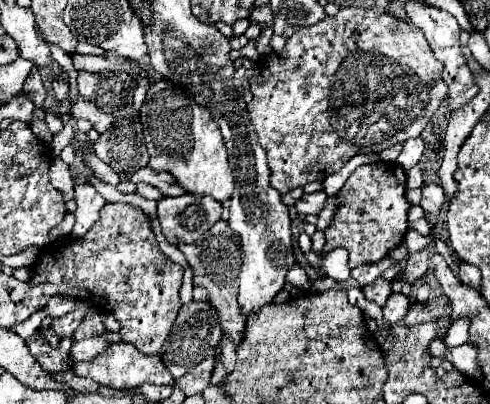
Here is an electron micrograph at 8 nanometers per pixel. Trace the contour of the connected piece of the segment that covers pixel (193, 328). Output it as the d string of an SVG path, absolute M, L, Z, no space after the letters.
M191 301L189 305L183 305L177 319L175 319L175 325L159 353L161 361L165 363L165 367L169 369L169 373L179 379L183 377L189 369L193 369L197 363L201 363L209 349L213 349L221 339L221 327L219 327L219 315L217 311L213 311L213 307L209 305L209 301L203 301L203 303L197 303L197 301Z

